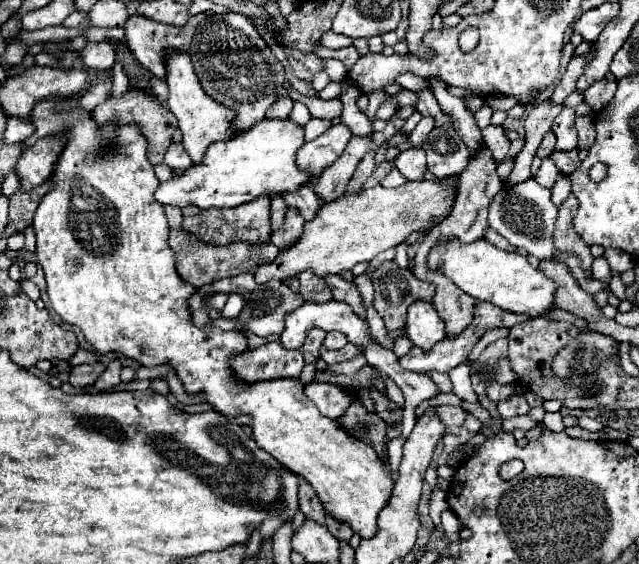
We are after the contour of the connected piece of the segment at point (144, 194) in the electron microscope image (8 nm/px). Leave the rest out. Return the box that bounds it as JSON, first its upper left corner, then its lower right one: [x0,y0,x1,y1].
[18,88,394,538]

